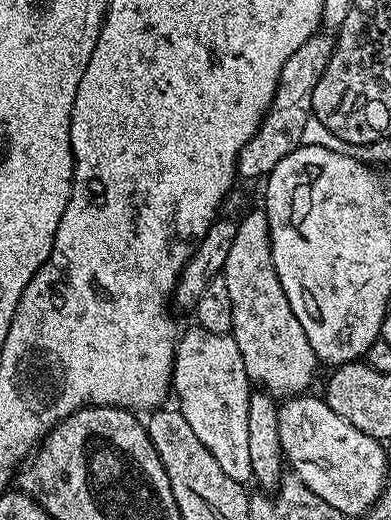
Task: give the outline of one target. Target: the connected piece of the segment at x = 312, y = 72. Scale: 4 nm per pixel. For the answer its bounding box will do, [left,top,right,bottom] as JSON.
[235,34,332,180]

